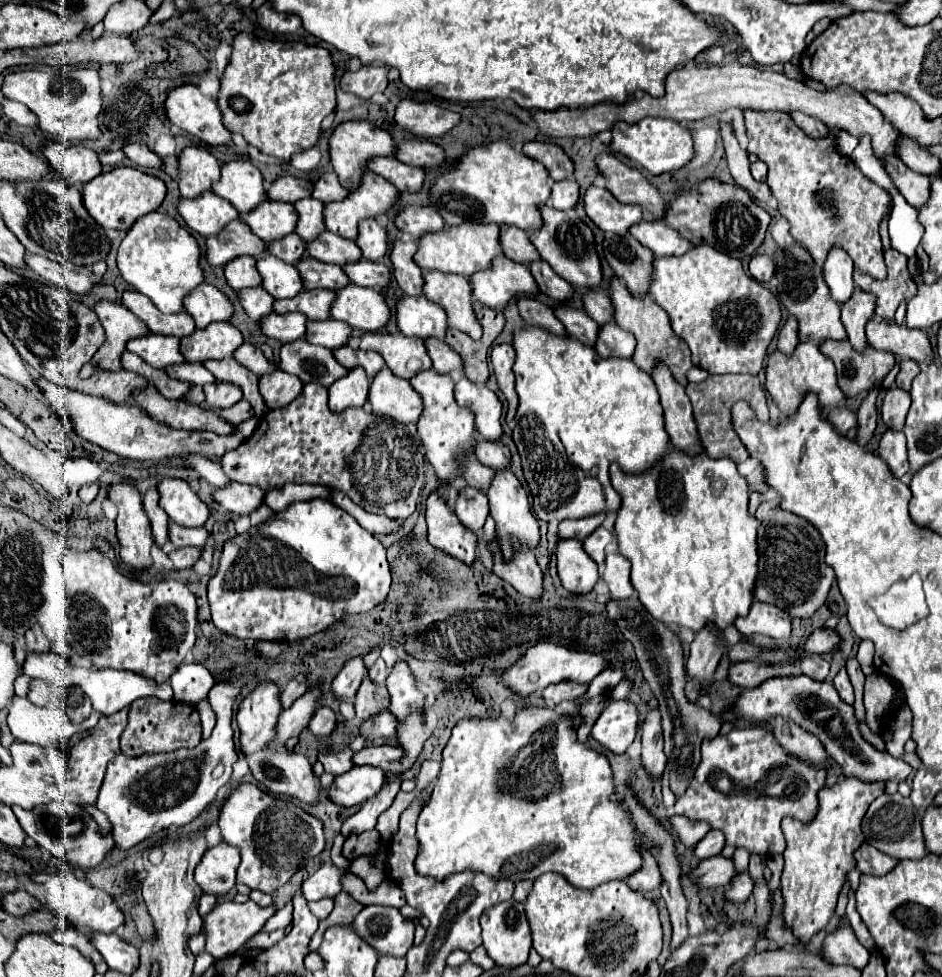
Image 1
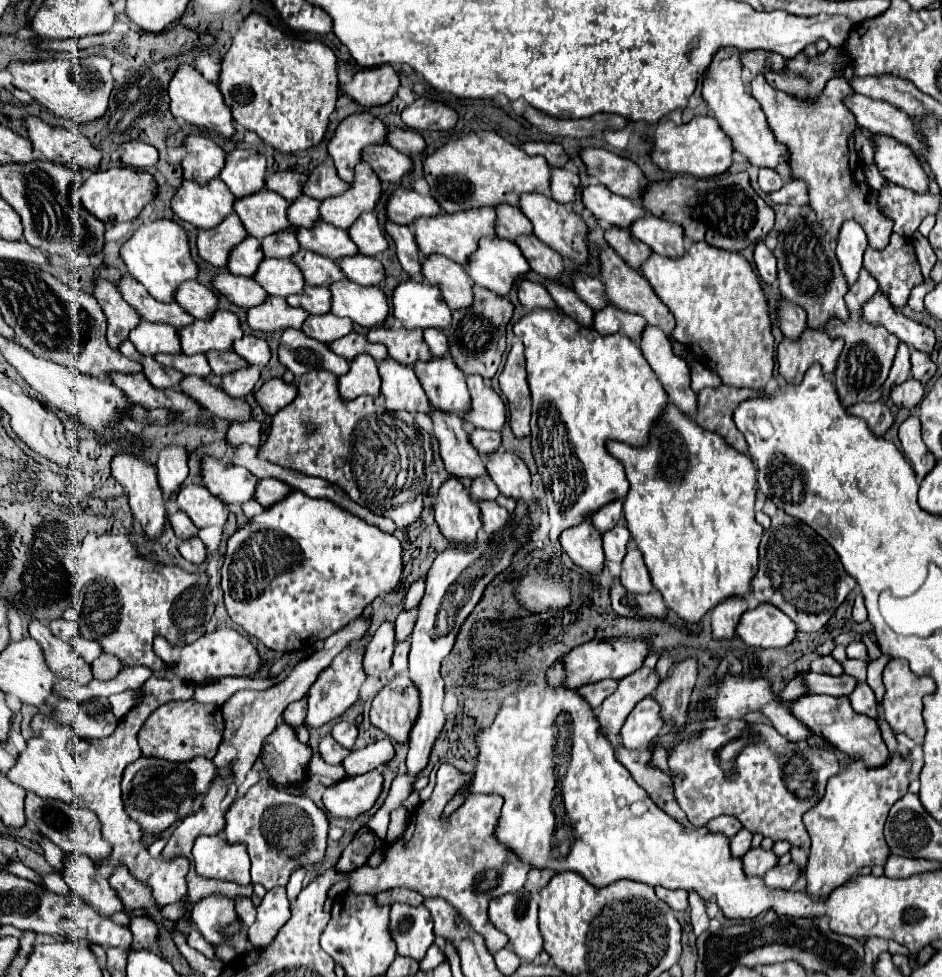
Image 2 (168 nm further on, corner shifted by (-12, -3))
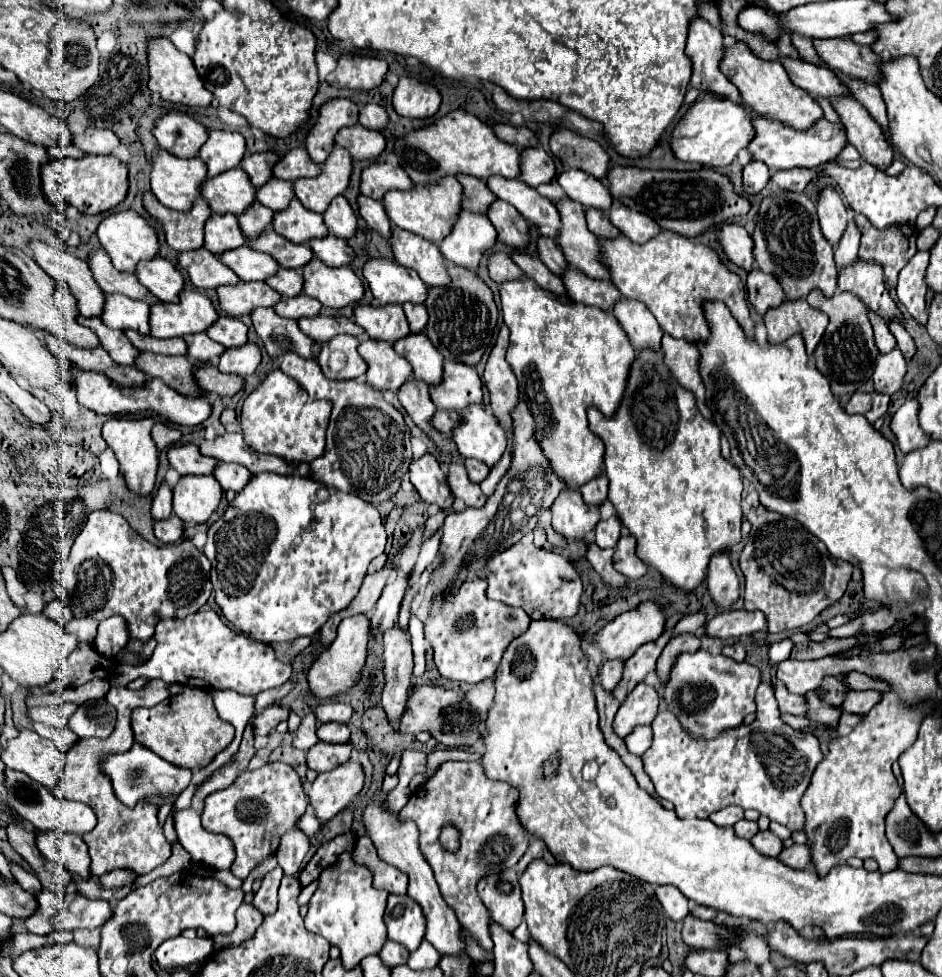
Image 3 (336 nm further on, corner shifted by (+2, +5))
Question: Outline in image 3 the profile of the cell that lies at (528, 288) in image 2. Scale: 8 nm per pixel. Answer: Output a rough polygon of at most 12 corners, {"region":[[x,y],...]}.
{"region":[[507,254],[489,258],[489,276],[497,284],[523,278]]}

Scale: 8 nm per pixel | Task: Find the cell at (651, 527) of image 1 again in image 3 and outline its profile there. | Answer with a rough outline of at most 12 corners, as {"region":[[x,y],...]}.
{"region":[[663,354],[589,408],[637,556],[693,592],[741,540],[741,474]]}

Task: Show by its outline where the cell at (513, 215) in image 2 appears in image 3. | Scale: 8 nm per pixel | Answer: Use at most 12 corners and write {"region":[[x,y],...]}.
{"region":[[457,176],[465,190],[463,208],[487,214],[497,200],[487,184],[473,176]]}

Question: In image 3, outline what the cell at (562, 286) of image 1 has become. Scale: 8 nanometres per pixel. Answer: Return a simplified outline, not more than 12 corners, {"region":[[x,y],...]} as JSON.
{"region":[[493,202],[487,218],[499,242],[529,246],[529,224],[511,204]]}

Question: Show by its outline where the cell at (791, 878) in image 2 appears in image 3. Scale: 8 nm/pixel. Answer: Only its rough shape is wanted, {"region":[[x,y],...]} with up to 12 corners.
{"region":[[809,846],[783,848],[779,860],[793,870],[811,862]]}

